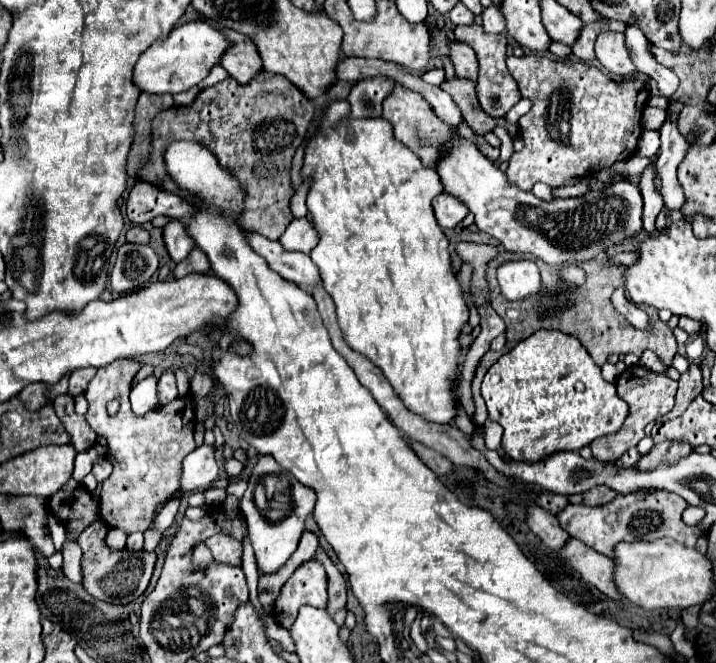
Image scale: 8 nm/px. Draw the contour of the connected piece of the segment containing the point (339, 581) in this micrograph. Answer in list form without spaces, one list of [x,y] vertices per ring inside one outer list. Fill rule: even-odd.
[[[319,551],[319,553],[315,555],[315,559],[319,559],[319,561],[325,565],[325,571],[327,571],[327,577],[329,577],[327,613],[329,613],[329,615],[335,615],[337,611],[345,609],[345,603],[347,603],[347,585],[345,585],[345,579],[343,579],[341,571],[331,563],[331,559],[327,557],[325,551]]]

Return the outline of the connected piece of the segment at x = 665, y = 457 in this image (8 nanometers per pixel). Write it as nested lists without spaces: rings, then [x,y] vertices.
[[[663,441],[663,443],[655,445],[645,457],[639,459],[637,469],[657,469],[663,463],[671,463],[671,461],[679,461],[679,459],[687,457],[687,453],[691,453],[689,443]]]

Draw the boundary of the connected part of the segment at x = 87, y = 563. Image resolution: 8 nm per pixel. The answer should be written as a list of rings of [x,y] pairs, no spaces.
[[[101,519],[93,521],[77,541],[83,549],[83,585],[95,599],[127,605],[147,589],[157,559],[155,553],[129,553],[125,549],[111,551],[105,545],[105,525]]]

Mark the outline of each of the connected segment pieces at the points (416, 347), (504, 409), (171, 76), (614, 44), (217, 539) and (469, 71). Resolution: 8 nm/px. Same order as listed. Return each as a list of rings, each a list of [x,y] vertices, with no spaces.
[[[331,101],[331,103],[327,103],[327,107],[323,109],[323,113],[317,121],[317,131],[313,133],[313,137],[305,145],[301,179],[303,181],[309,179],[309,193],[307,193],[309,215],[307,217],[319,235],[319,243],[309,253],[309,257],[319,267],[319,273],[323,277],[323,287],[331,295],[331,299],[337,307],[337,317],[339,317],[339,325],[345,333],[345,341],[355,351],[369,357],[383,371],[383,375],[389,379],[389,383],[393,385],[395,393],[403,399],[407,409],[423,415],[429,421],[435,421],[435,423],[451,423],[455,417],[455,403],[453,403],[451,389],[453,389],[455,375],[459,377],[459,367],[461,367],[461,347],[459,347],[457,339],[459,339],[461,327],[467,323],[469,311],[467,311],[467,305],[463,301],[463,293],[459,289],[459,283],[451,271],[449,241],[447,241],[447,237],[443,237],[443,231],[437,225],[437,219],[435,219],[433,207],[431,207],[433,197],[443,191],[439,175],[435,173],[435,169],[425,167],[419,161],[419,157],[415,157],[415,153],[411,153],[401,141],[397,141],[393,137],[393,129],[391,129],[389,121],[385,121],[381,117],[350,119],[347,101]]]
[[[537,331],[515,349],[501,355],[499,361],[485,373],[481,395],[487,403],[489,419],[503,427],[503,451],[513,461],[537,463],[559,451],[579,451],[591,441],[617,433],[629,415],[627,403],[619,399],[615,385],[601,377],[599,365],[583,349],[583,345],[561,331]]]
[[[189,21],[185,25],[175,27],[165,41],[151,45],[137,61],[133,69],[133,85],[139,87],[143,93],[151,95],[175,95],[183,89],[195,87],[209,75],[209,69],[219,63],[219,57],[227,49],[229,41],[223,35],[209,27],[205,21]]]
[[[603,31],[595,41],[595,53],[599,63],[613,73],[613,77],[631,77],[637,69],[629,59],[629,53],[623,43],[623,33]]]
[[[219,531],[211,539],[207,539],[205,545],[213,551],[215,561],[227,565],[241,565],[241,543],[235,541],[235,537],[231,537],[229,533]]]
[[[449,41],[449,57],[459,77],[465,77],[471,81],[477,79],[477,73],[479,73],[477,59],[475,59],[475,51],[469,45],[459,41]]]

